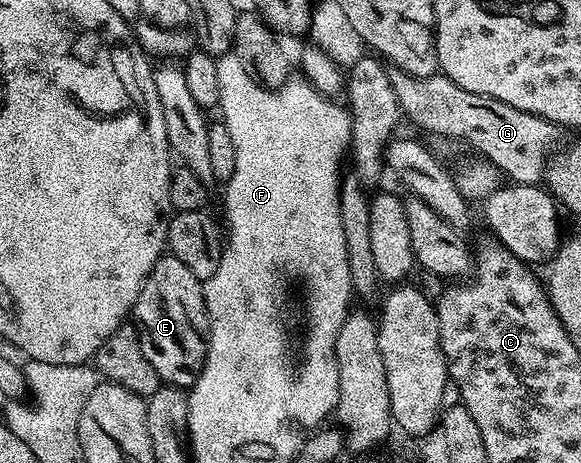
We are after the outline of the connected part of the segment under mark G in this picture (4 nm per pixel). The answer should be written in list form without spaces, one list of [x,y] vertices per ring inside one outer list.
[[[392,69],[388,75],[401,112],[414,126],[473,147],[481,160],[492,164],[501,176],[509,175],[512,183],[536,185],[543,180],[544,168],[557,150],[556,142],[562,134],[557,124],[522,109],[514,109],[514,105],[506,105],[506,101],[482,93],[470,93],[470,89],[454,85],[454,81],[439,73],[414,77]]]

